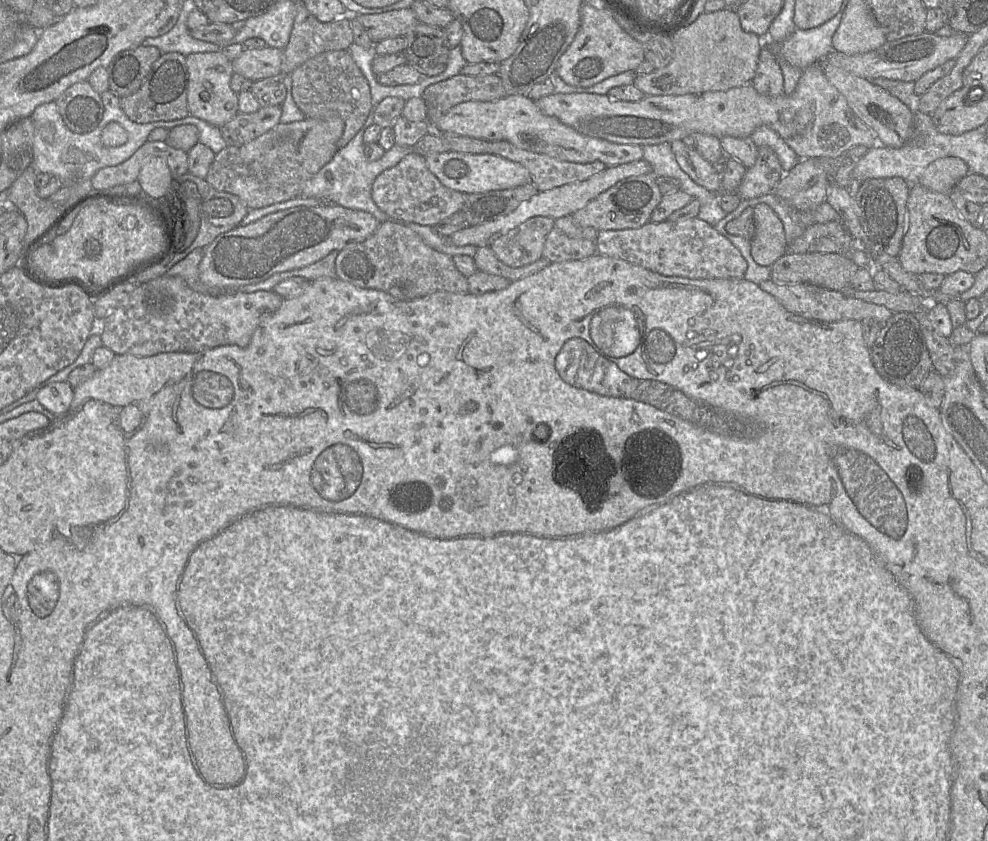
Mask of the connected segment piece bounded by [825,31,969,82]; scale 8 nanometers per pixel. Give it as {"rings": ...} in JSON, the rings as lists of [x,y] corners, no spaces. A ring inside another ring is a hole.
{"rings":[[[924,31],[921,34],[906,36],[895,41],[887,41],[878,49],[863,54],[847,55],[834,50],[825,59],[833,66],[868,80],[887,78],[915,82],[926,72],[936,68],[943,62],[956,59],[966,46],[968,37],[969,35],[958,32],[945,37]]]}

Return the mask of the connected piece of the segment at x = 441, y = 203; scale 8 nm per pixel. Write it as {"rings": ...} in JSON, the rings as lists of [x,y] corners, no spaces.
{"rings":[[[415,152],[408,153],[398,164],[380,173],[373,182],[371,195],[390,219],[428,226],[460,211],[465,199],[464,193],[444,186],[429,170],[425,158]]]}

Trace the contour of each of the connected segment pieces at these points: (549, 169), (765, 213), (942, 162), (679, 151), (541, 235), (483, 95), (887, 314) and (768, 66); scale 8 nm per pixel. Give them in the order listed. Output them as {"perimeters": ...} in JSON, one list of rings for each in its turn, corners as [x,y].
{"perimeters":[[[[488,141],[488,154],[502,156],[523,165],[538,192],[587,180],[607,166],[600,161],[575,163],[520,149],[508,141]]],[[[762,203],[753,210],[755,233],[751,240],[753,259],[761,266],[772,266],[787,253],[784,226],[775,211]]],[[[953,156],[943,157],[928,165],[920,184],[931,191],[948,194],[969,172],[964,160]]],[[[675,140],[670,144],[678,165],[695,183],[712,193],[723,193],[721,175],[710,162],[684,140]]],[[[535,216],[496,239],[491,247],[504,264],[517,268],[543,257],[547,235],[555,227],[555,220]]],[[[458,74],[428,86],[422,98],[427,108],[426,120],[436,131],[436,124],[455,105],[467,101],[495,101],[505,96],[505,88],[498,74]]],[[[768,279],[761,282],[759,286],[774,296],[789,312],[818,321],[857,320],[862,322],[866,318],[873,318],[877,322],[885,324],[893,314],[891,310],[883,305],[848,297],[841,291],[830,290],[812,284],[777,284]]],[[[766,43],[760,53],[752,85],[758,93],[764,96],[777,97],[784,95],[784,78],[779,59],[773,49]]]]}

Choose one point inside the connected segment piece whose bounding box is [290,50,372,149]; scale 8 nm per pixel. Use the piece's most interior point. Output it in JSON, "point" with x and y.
{"point":[331,80]}

